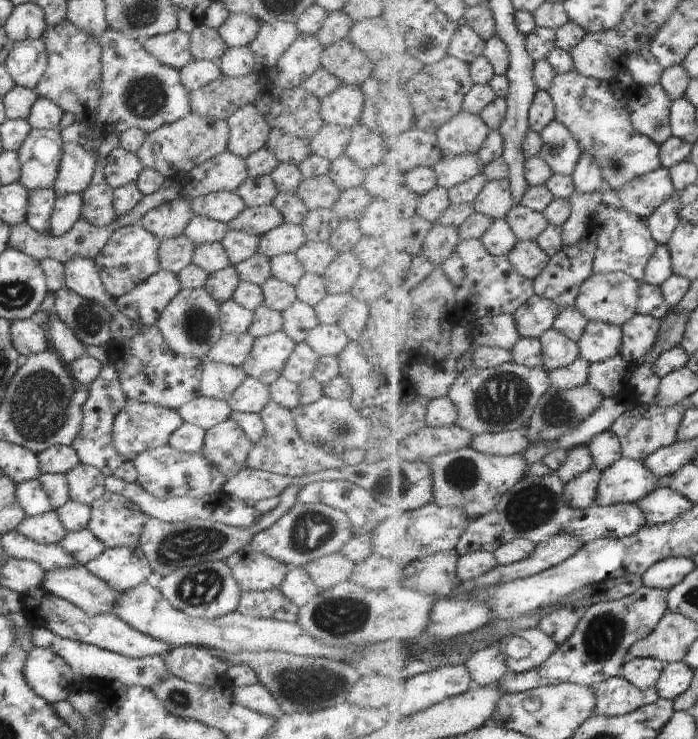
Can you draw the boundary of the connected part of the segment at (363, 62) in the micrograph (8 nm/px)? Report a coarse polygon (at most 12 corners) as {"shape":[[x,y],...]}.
{"shape":[[348,40],[325,47],[320,64],[361,87],[375,62]]}

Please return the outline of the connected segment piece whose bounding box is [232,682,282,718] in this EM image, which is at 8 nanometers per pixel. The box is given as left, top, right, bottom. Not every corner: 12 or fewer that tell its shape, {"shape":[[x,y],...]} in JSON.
{"shape":[[258,682],[232,688],[242,706],[276,718],[282,708]]}

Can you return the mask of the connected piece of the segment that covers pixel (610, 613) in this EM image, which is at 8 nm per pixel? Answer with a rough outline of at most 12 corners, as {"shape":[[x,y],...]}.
{"shape":[[643,585],[585,608],[548,662],[511,673],[505,695],[621,676],[670,610]]}

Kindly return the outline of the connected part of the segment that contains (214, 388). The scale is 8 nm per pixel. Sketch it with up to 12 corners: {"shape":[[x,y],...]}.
{"shape":[[204,360],[200,391],[228,402],[243,367]]}

